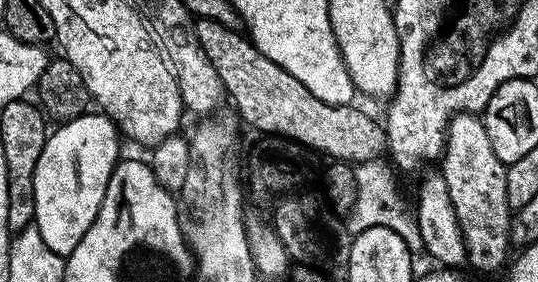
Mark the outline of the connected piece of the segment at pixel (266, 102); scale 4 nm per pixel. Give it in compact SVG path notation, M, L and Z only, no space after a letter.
M195 18L194 23L197 40L205 48L209 64L217 68L226 97L235 105L234 113L253 129L260 130L260 135L282 136L319 154L328 154L328 159L350 164L378 159L387 150L386 129L365 111L358 110L358 105L334 106L317 100L297 76L289 76L281 64L273 64L269 56L262 54L246 33L230 30L208 18Z

